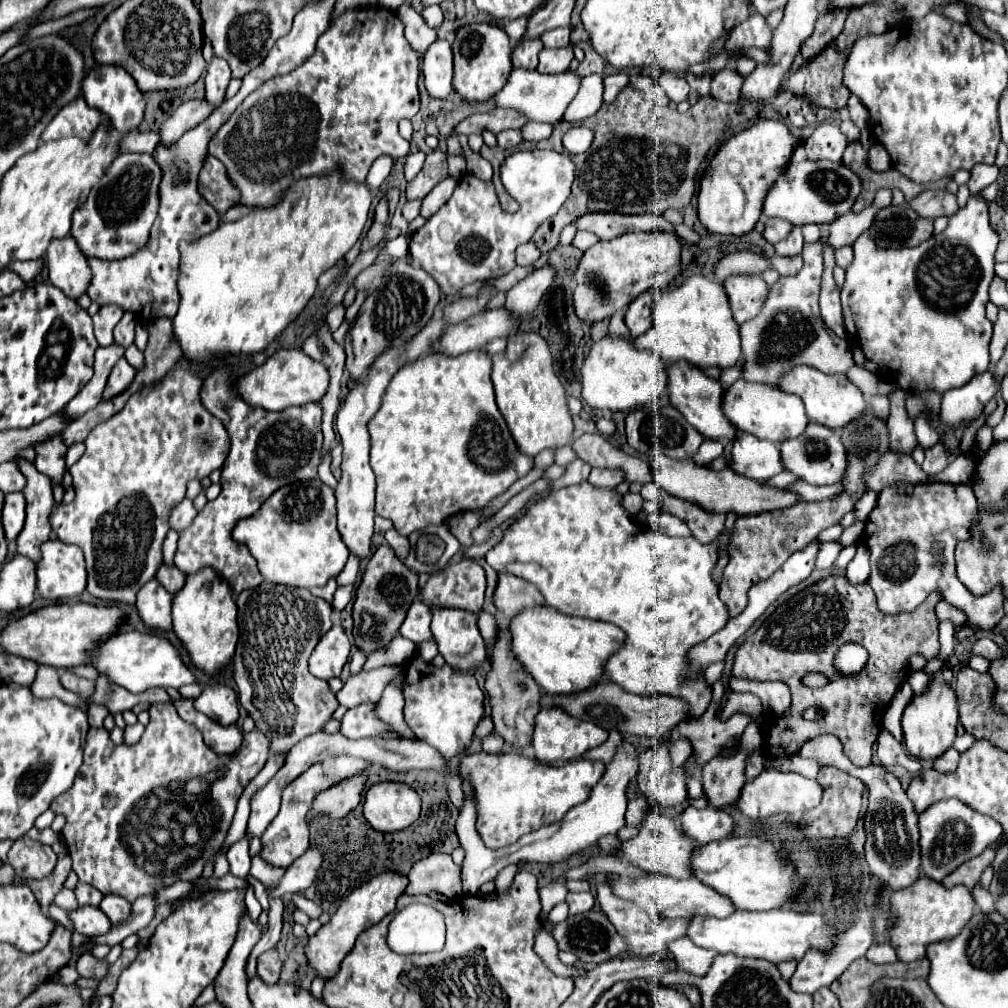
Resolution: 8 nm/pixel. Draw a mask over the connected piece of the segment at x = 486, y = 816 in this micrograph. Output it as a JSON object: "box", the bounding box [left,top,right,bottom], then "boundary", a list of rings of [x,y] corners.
{"box":[459,751,605,849],"boundary":[[[485,751],[463,755],[459,763],[459,777],[467,779],[473,787],[473,799],[477,807],[477,833],[489,849],[501,849],[523,835],[557,823],[565,813],[587,801],[591,787],[599,781],[605,771],[605,763],[577,759],[561,767],[541,765],[535,759],[517,753],[489,755]]]}

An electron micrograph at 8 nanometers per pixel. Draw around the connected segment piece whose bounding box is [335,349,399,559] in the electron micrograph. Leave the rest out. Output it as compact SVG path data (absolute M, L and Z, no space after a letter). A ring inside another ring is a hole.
M389 349L381 357L375 359L371 369L363 379L357 381L357 385L347 395L345 403L341 405L337 413L337 431L341 435L343 445L343 477L335 489L337 497L337 529L341 533L343 543L347 549L359 557L365 559L371 553L371 537L373 537L373 517L375 517L375 475L369 465L369 433L367 423L375 415L375 411L381 407L381 399L385 395L385 389L391 381L391 377L399 369L399 349Z

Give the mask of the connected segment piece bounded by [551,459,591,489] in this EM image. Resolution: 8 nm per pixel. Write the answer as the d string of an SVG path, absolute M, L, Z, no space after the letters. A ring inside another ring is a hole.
M575 459L573 463L567 465L565 475L561 479L557 479L557 481L551 483L551 489L561 489L561 487L583 483L583 481L587 481L589 471L591 471L591 467L587 463L583 463L583 459Z

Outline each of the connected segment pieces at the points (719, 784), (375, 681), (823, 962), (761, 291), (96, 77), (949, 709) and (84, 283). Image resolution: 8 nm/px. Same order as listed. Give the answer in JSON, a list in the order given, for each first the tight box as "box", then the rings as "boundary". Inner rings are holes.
[{"box":[703,724,762,807],"boundary":[[[749,724],[740,740],[733,755],[717,755],[709,763],[703,765],[703,789],[705,789],[705,795],[707,795],[707,799],[709,799],[709,803],[713,807],[723,807],[723,805],[733,803],[739,797],[739,791],[743,789],[743,785],[747,783],[745,767],[749,763],[749,757],[756,750],[759,750],[762,744],[762,735],[758,726],[756,724]]]},{"box":[337,667,395,709],"boundary":[[[379,667],[371,671],[361,671],[357,675],[351,675],[343,689],[337,693],[337,701],[345,705],[347,709],[353,709],[361,703],[377,703],[387,681],[395,675],[393,667]]]},{"box":[789,909,873,995],"boundary":[[[865,909],[861,919],[853,927],[849,927],[843,935],[839,935],[839,947],[835,947],[835,951],[831,951],[831,955],[823,955],[823,951],[807,951],[807,955],[803,955],[803,959],[797,963],[797,971],[789,979],[791,987],[797,993],[813,995],[823,985],[831,985],[855,959],[863,957],[865,951],[871,947],[871,943],[873,943],[873,923],[871,923],[871,917],[873,917],[873,911]]]},{"box":[723,275,769,325],"boundary":[[[735,275],[723,283],[729,305],[735,321],[741,325],[759,315],[759,307],[763,307],[763,299],[767,299],[769,285],[757,275]]]},{"box":[81,65,145,131],"boundary":[[[117,65],[91,67],[87,71],[87,75],[83,77],[81,95],[91,107],[99,109],[109,119],[113,119],[113,127],[117,131],[133,131],[133,129],[137,129],[137,125],[143,119],[143,111],[145,111],[143,93],[137,89],[135,79],[123,67],[117,67]]]},{"box":[903,679,959,761],"boundary":[[[933,679],[927,693],[915,695],[903,713],[903,733],[909,753],[915,759],[931,759],[931,761],[939,759],[949,747],[953,747],[953,741],[957,737],[957,723],[959,713],[953,687]]]},{"box":[47,237,91,299],"boundary":[[[65,237],[51,241],[47,249],[47,269],[51,285],[59,287],[71,299],[79,299],[87,293],[91,271],[75,239]]]}]

